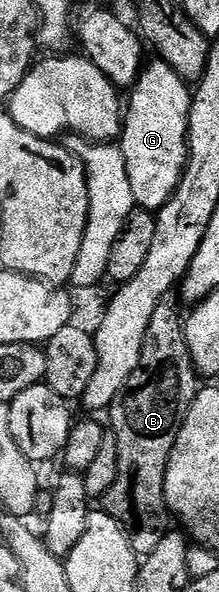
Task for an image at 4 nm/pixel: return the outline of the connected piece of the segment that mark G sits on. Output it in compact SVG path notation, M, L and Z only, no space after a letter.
M154 58L141 68L141 76L133 84L131 94L133 96L127 99L127 110L123 115L119 146L127 165L127 181L131 181L134 204L142 211L156 213L173 196L185 172L189 156L189 110L193 104L191 87L179 77L179 73L175 73L175 69L171 69L171 65Z

